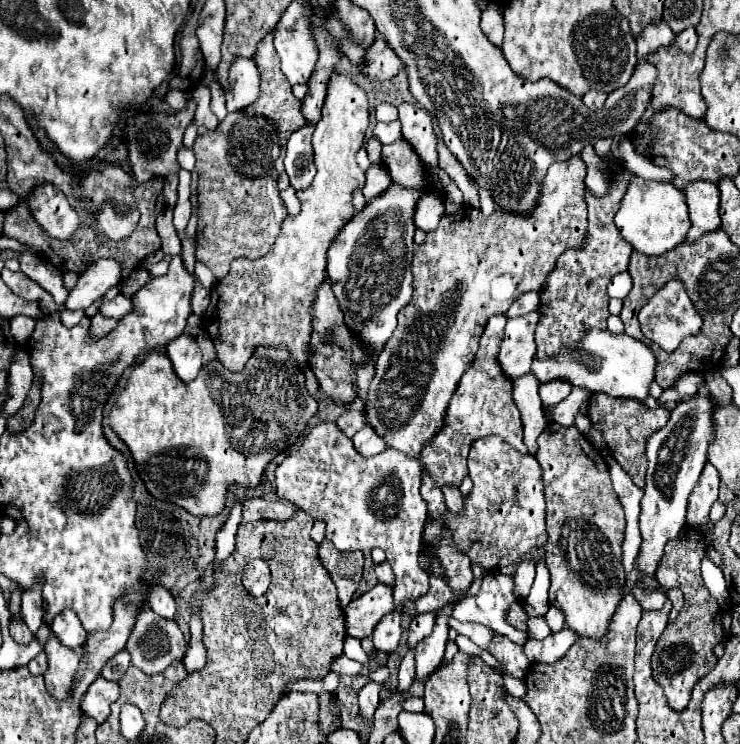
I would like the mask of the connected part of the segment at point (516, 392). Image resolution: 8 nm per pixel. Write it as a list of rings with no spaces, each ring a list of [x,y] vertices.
[[[533,373],[513,379],[513,399],[521,411],[521,421],[525,429],[525,445],[531,455],[537,453],[537,437],[547,425],[543,415],[543,403],[539,399],[539,381]]]

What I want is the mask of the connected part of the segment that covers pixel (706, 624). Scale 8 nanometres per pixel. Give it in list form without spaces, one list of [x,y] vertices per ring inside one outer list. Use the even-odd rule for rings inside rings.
[[[685,527],[669,545],[665,545],[665,557],[657,569],[657,579],[661,587],[677,587],[683,591],[685,605],[679,611],[677,619],[667,623],[663,635],[659,637],[653,653],[653,679],[663,687],[667,703],[675,711],[683,711],[689,703],[689,693],[693,691],[695,683],[703,679],[717,663],[713,655],[713,647],[721,643],[721,607],[715,597],[707,591],[699,563],[705,557],[705,543],[703,537]]]

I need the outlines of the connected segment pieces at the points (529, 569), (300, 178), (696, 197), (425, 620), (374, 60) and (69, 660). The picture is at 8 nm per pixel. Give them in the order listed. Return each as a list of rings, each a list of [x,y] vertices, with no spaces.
[[[521,561],[513,573],[513,581],[515,581],[513,593],[515,593],[519,603],[523,603],[523,599],[529,595],[533,579],[535,579],[535,563],[533,561]]]
[[[305,125],[297,133],[289,137],[287,143],[287,155],[285,155],[285,171],[289,175],[291,187],[301,191],[305,189],[313,177],[315,177],[315,165],[313,165],[313,147],[311,147],[311,137],[313,137],[315,125]]]
[[[693,181],[685,189],[687,205],[689,205],[689,217],[691,217],[691,229],[687,233],[685,243],[695,241],[697,237],[715,231],[721,227],[719,221],[719,187],[711,181]]]
[[[419,613],[411,621],[409,629],[409,647],[415,647],[423,637],[427,637],[433,631],[435,625],[435,613]]]
[[[381,37],[369,47],[369,61],[365,61],[365,69],[361,69],[361,73],[367,75],[369,79],[391,79],[403,67],[405,67],[403,61]]]
[[[51,633],[43,645],[47,655],[47,671],[43,673],[49,693],[55,693],[57,699],[69,697],[69,685],[73,683],[73,673],[77,673],[79,653],[61,645],[61,641]]]

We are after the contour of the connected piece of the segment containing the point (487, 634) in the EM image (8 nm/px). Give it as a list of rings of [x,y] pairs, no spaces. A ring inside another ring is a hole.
[[[453,619],[453,629],[459,635],[465,635],[471,641],[475,641],[481,649],[487,649],[487,645],[493,641],[493,631],[485,629],[483,625],[477,625],[477,623],[459,623],[457,619]]]

